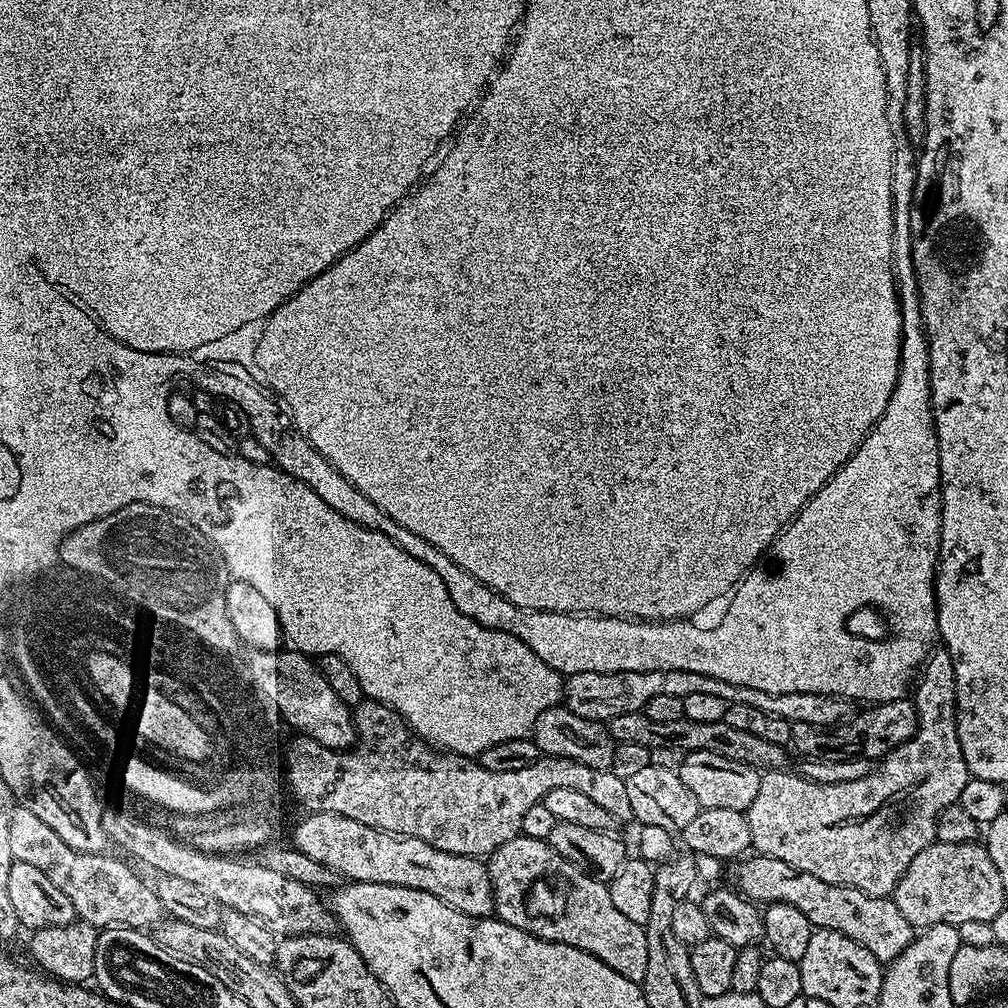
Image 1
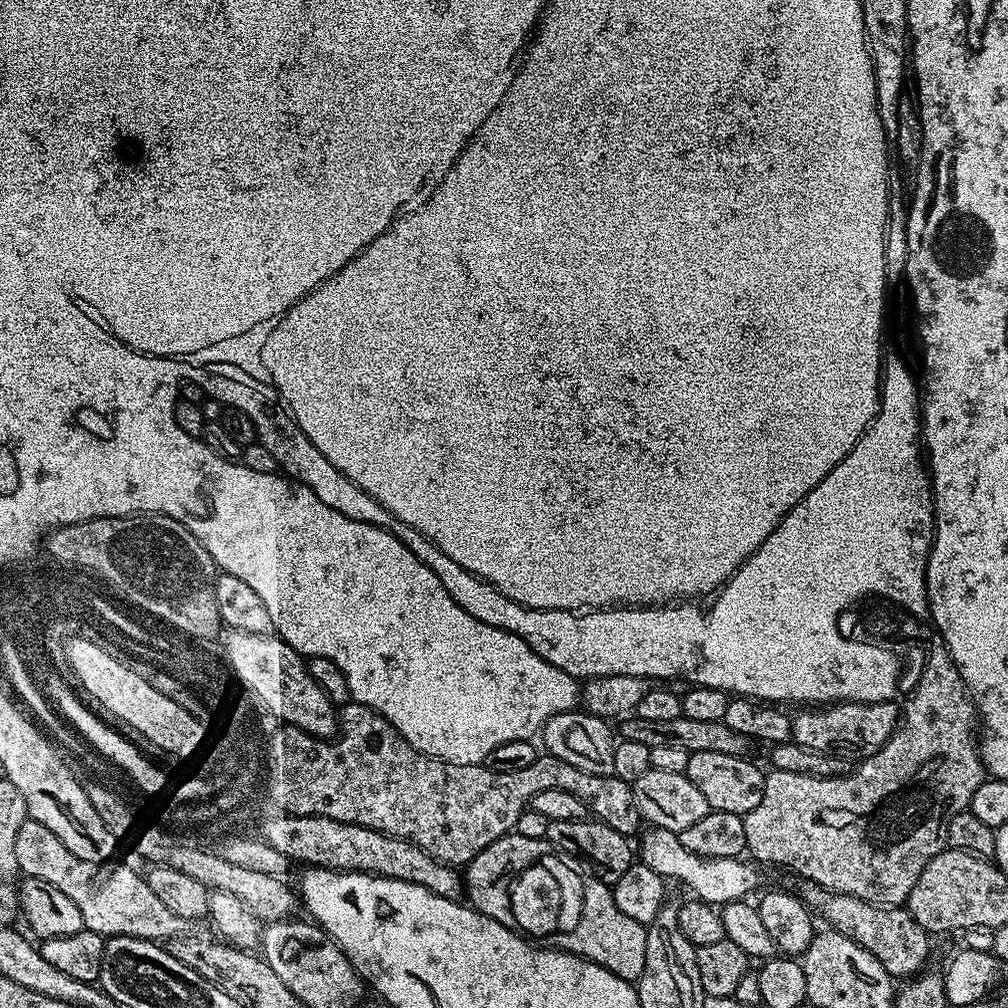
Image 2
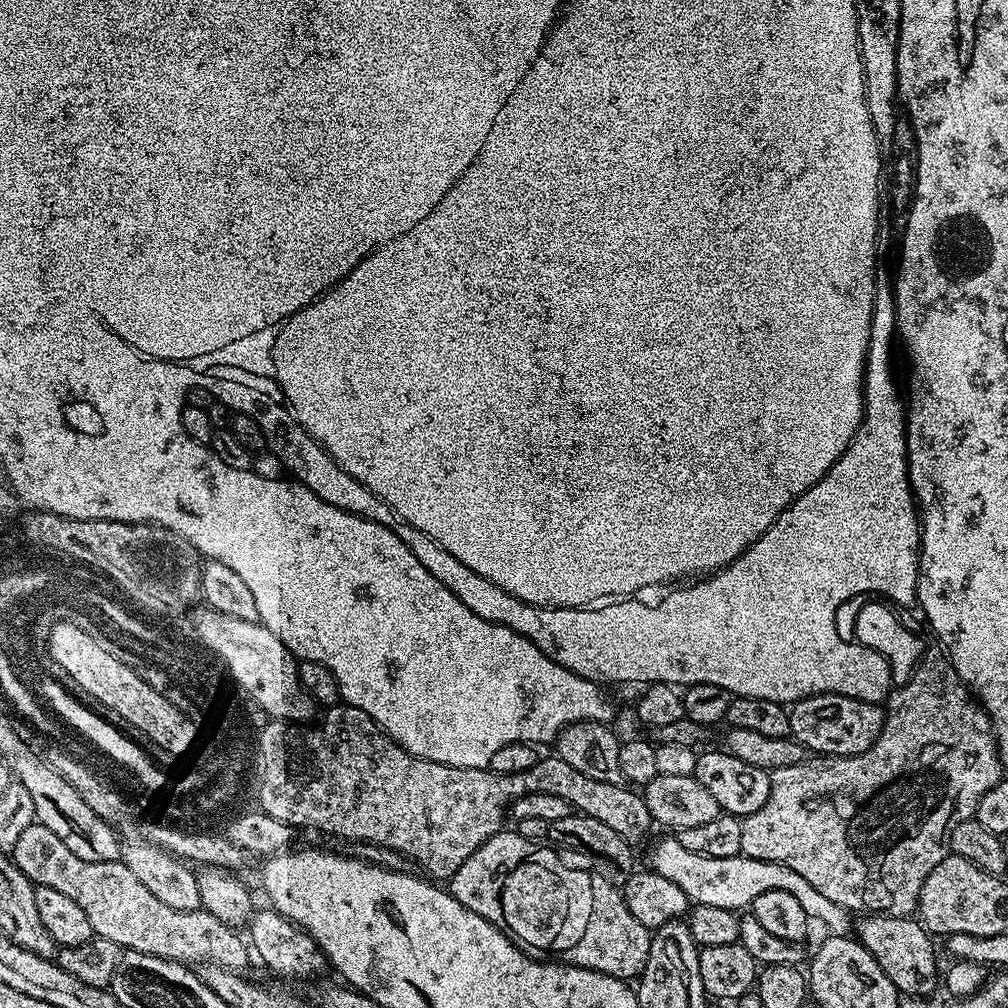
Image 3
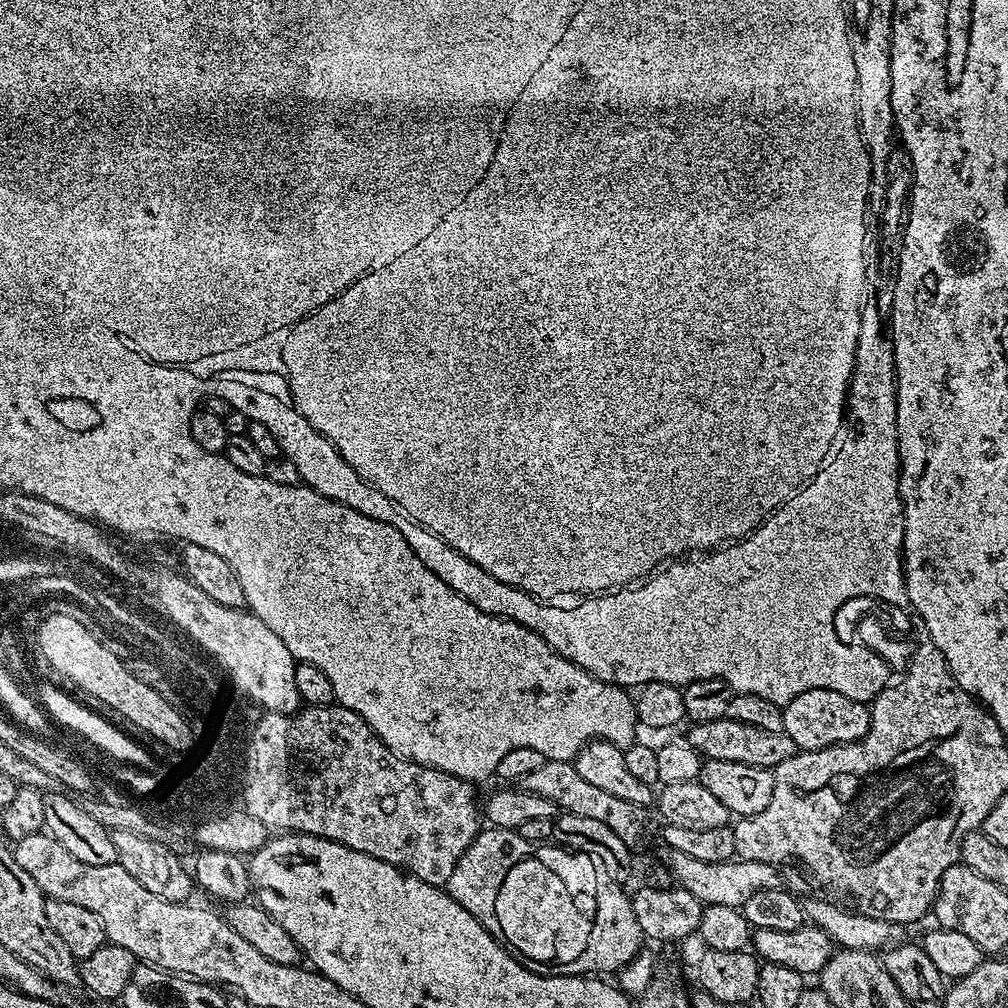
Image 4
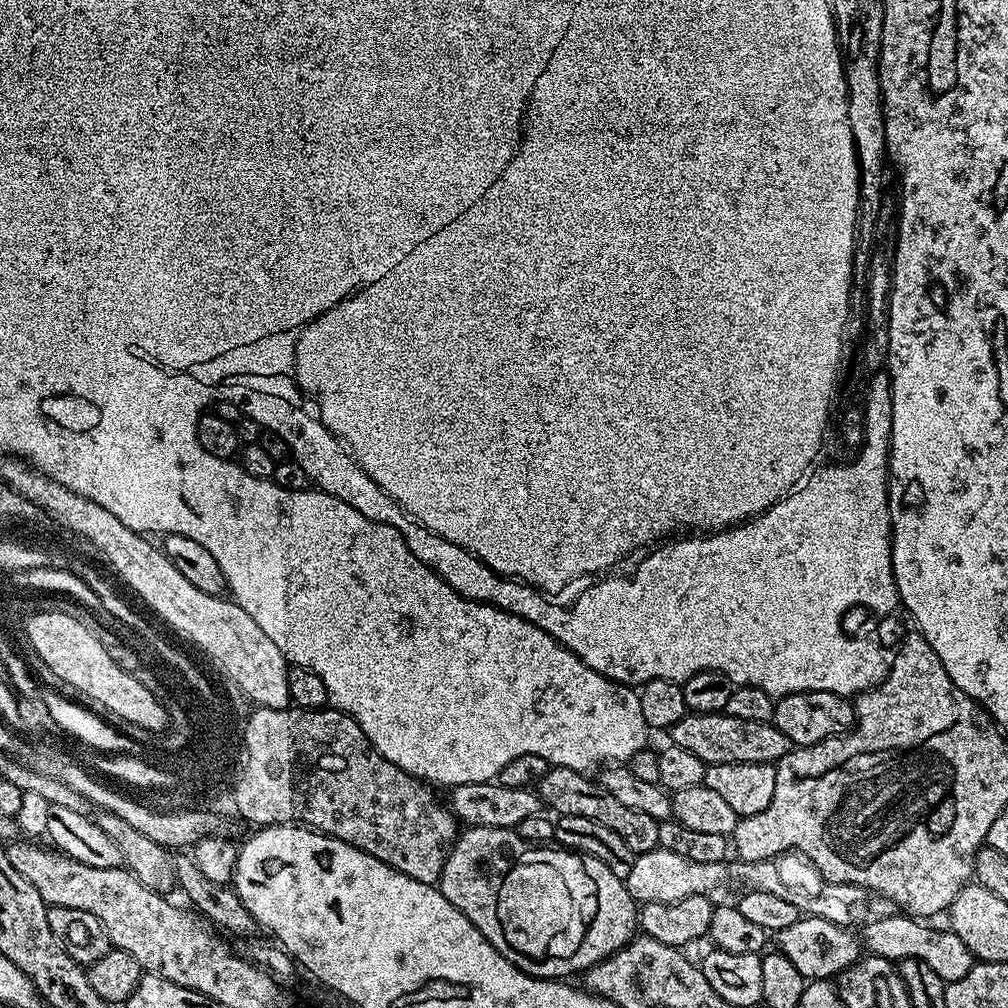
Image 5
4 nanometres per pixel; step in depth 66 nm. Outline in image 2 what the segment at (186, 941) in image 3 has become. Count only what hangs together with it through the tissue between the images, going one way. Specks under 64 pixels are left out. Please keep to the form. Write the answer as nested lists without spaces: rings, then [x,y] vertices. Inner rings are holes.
[[[26,818],[22,822],[14,838],[14,858],[17,869],[24,876],[42,878],[42,882],[50,882],[50,886],[55,886],[56,889],[62,890],[62,894],[66,894],[66,898],[71,898],[74,906],[78,906],[78,910],[82,910],[82,922],[89,932],[97,932],[99,936],[105,938],[133,936],[139,940],[168,942],[179,937],[183,933],[180,931],[186,928],[185,920],[178,918],[170,910],[166,910],[166,906],[162,906],[162,901],[154,895],[154,890],[150,890],[147,879],[143,875],[139,876],[134,869],[127,868],[124,864],[86,862],[82,858],[70,854],[70,850],[66,850],[66,846],[62,846],[58,834],[46,830],[46,826],[42,826],[42,822],[31,818]]]

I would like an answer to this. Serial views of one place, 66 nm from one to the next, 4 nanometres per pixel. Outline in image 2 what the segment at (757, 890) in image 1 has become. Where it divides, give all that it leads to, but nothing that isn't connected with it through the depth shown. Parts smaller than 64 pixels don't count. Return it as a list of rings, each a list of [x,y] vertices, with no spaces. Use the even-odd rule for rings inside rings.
[[[801,883],[798,895],[817,917],[829,920],[831,927],[846,938],[858,942],[893,978],[912,978],[918,970],[925,967],[928,960],[929,933],[903,907],[871,904],[862,898],[854,898],[850,894],[838,894],[826,890],[817,884]]]

